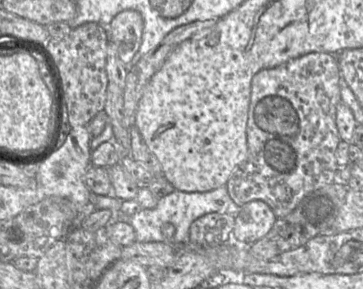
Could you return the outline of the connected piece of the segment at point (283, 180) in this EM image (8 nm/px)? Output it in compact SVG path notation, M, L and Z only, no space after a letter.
M311 52L291 59L277 67L260 70L253 76L246 130L248 156L246 161L235 168L226 183L229 196L239 207L253 200L262 200L270 206L277 218L282 218L290 214L307 195L338 180L337 173L339 166L337 165L335 156L337 146L341 141L336 126L336 107L341 102L340 78L341 73L337 56L326 52Z

